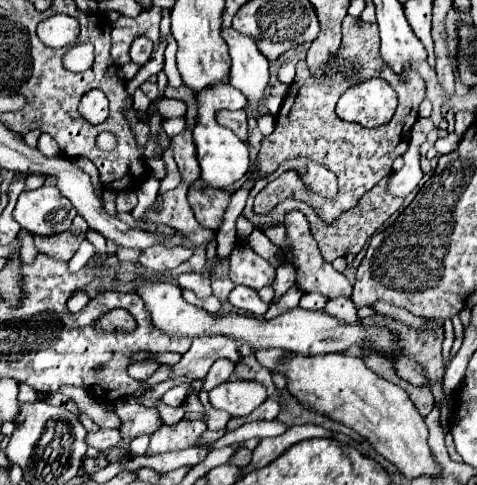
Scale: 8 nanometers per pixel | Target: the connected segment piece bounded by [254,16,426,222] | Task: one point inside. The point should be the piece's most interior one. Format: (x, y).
(306, 125)

